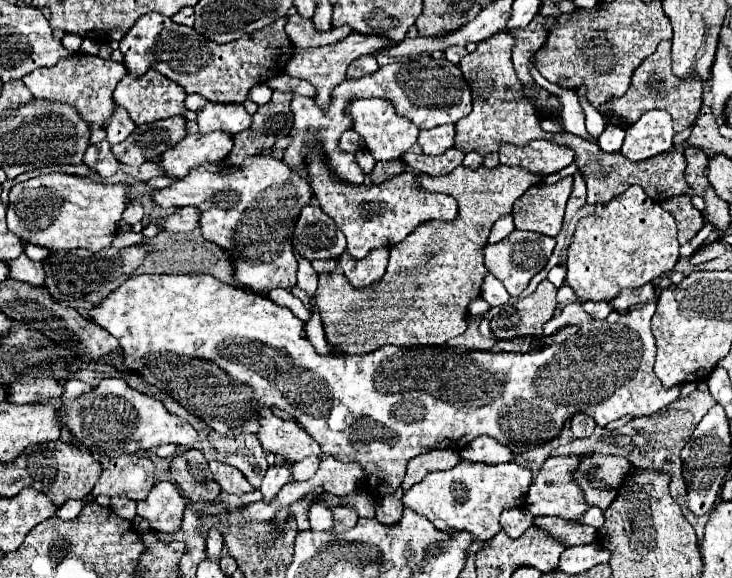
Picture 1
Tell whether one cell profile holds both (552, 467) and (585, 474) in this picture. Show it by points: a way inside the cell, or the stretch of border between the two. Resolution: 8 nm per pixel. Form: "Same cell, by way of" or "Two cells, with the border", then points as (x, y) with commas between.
Two cells, with the border (579, 456), (579, 465), (577, 466), (577, 469), (573, 472), (573, 480), (576, 481), (577, 486), (583, 491), (585, 502), (590, 507)

